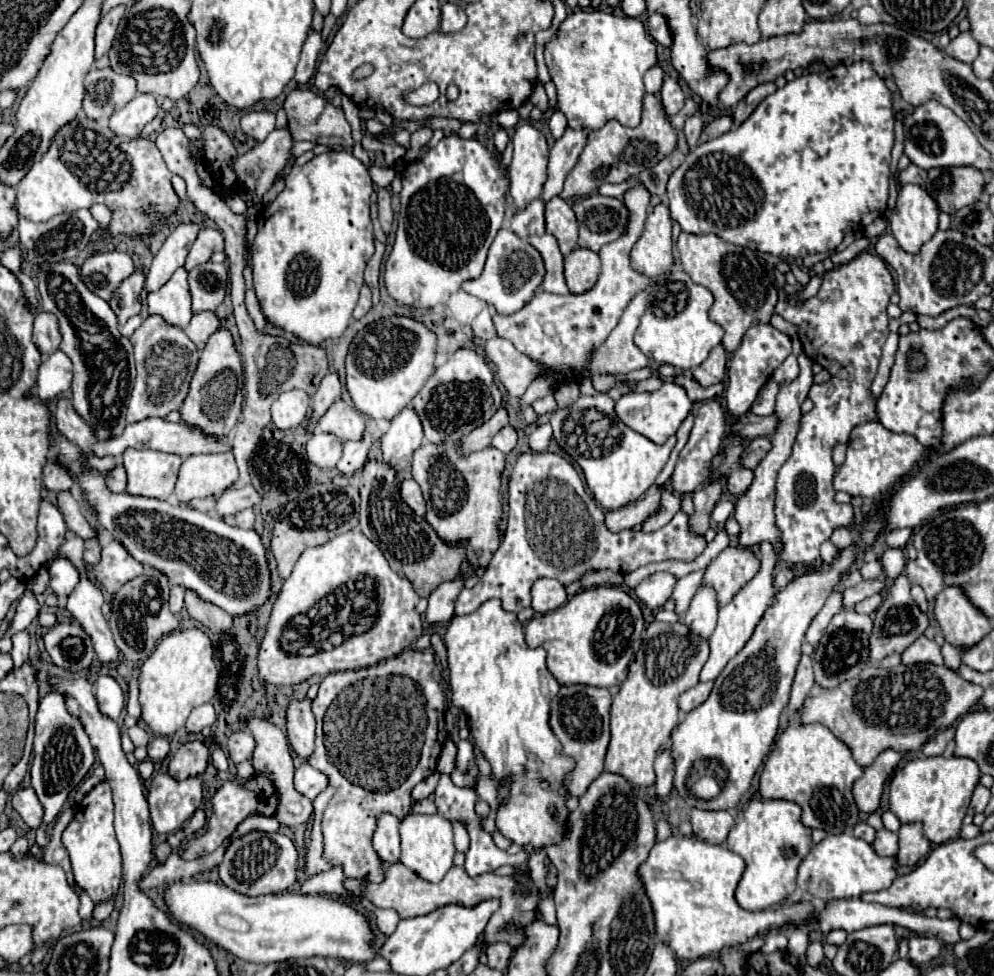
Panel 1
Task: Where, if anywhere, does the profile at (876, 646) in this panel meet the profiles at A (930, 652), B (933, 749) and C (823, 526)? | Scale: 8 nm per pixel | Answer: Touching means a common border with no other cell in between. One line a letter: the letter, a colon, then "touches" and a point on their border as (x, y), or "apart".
A: touches (912, 642)
B: apart
C: apart

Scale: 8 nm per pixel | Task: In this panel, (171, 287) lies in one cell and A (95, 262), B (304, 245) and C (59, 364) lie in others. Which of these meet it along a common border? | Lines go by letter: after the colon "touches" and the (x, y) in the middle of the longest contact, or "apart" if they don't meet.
A: apart
B: apart
C: apart

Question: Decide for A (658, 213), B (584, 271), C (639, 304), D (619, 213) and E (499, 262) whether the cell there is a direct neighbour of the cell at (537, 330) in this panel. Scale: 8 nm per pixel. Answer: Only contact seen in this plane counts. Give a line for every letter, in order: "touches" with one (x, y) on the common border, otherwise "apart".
A: touches (633, 245)
B: touches (595, 281)
C: touches (609, 333)
D: touches (625, 229)
E: touches (520, 308)

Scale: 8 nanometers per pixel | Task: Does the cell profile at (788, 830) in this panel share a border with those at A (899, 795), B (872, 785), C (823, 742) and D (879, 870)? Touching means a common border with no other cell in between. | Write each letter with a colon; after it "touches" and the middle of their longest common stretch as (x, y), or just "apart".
A: apart
B: apart
C: touches (793, 802)
D: touches (799, 865)

